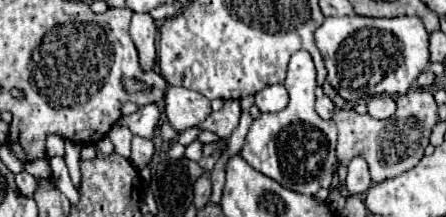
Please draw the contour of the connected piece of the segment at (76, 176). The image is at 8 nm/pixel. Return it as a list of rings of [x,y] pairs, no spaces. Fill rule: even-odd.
[[[69,139],[65,141],[65,163],[69,167],[69,175],[71,175],[75,187],[79,187],[79,181],[81,181],[81,173],[79,173],[79,151],[81,151],[79,143],[73,143]]]

